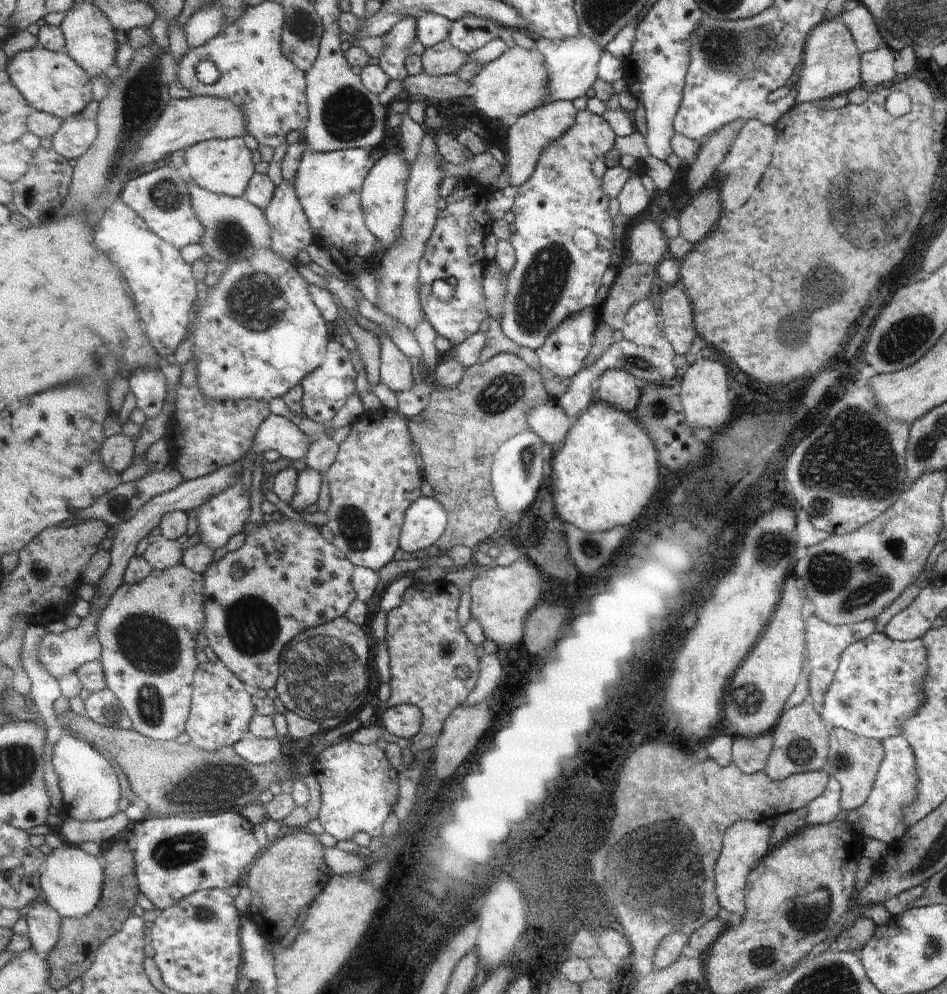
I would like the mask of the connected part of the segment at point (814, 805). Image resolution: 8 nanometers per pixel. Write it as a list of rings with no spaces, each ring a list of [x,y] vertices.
[[[828,776],[823,792],[811,800],[805,808],[806,825],[829,824],[835,821],[839,814],[839,794],[841,794],[839,783],[835,778]]]

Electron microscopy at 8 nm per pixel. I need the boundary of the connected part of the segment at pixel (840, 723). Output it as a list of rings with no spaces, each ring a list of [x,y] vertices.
[[[883,633],[847,645],[832,676],[818,714],[831,728],[842,728],[857,736],[881,741],[899,736],[899,724],[921,706],[921,678],[927,670],[921,639],[894,641]]]

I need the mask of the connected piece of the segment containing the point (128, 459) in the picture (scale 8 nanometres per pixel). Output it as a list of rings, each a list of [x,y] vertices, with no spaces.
[[[123,433],[107,437],[103,443],[103,464],[113,472],[123,474],[136,462],[134,440]]]

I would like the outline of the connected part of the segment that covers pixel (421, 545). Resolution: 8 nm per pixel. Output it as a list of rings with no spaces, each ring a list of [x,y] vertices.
[[[420,497],[406,513],[400,548],[409,553],[434,549],[448,530],[450,516],[441,502],[433,497]]]

